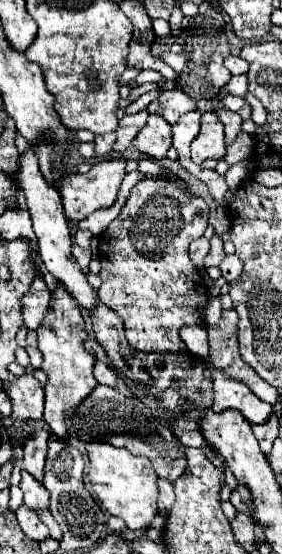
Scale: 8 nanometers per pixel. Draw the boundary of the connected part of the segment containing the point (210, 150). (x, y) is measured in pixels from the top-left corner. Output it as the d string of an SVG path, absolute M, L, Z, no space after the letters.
M205 112L201 132L191 144L191 160L203 164L209 158L221 160L225 156L225 132L215 112Z

